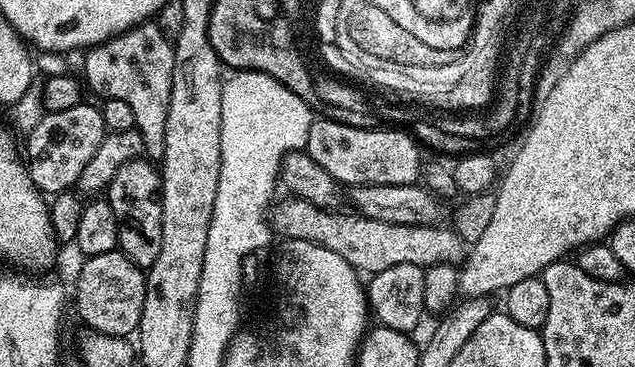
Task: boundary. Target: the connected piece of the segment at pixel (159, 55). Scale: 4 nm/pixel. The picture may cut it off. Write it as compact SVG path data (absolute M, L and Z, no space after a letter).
M144 24L99 46L90 47L85 57L82 77L86 85L99 86L100 95L125 100L125 104L129 104L135 113L134 127L143 137L146 157L151 160L162 159L165 116L175 63L174 45L164 37L158 25Z

